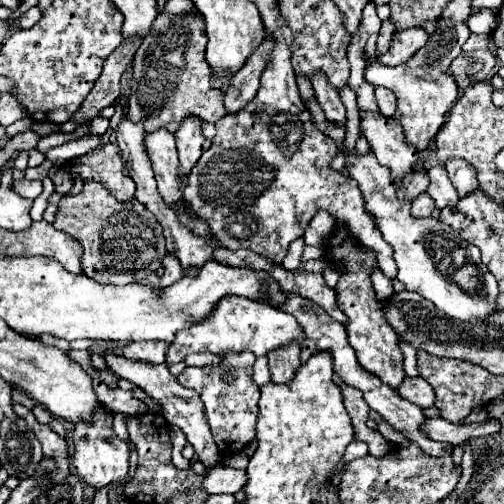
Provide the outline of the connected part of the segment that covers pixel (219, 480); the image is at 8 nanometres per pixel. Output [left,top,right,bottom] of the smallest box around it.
[202,467,244,495]

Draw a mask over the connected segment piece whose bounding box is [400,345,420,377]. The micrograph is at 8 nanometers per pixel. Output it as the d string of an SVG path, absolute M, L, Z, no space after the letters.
M400 345L402 353L404 353L404 371L408 377L418 377L418 369L416 369L416 349L408 349L408 345Z

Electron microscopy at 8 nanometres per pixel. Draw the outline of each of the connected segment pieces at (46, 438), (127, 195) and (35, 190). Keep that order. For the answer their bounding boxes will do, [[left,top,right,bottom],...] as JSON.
[[14,405,72,483],[68,143,136,201],[12,179,42,199]]

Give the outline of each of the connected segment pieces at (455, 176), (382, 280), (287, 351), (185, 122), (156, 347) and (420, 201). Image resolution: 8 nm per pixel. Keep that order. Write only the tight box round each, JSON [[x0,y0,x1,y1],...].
[[444,159,478,197],[370,267,392,297],[268,345,300,383],[174,115,204,175],[122,341,166,365],[412,193,434,219]]

